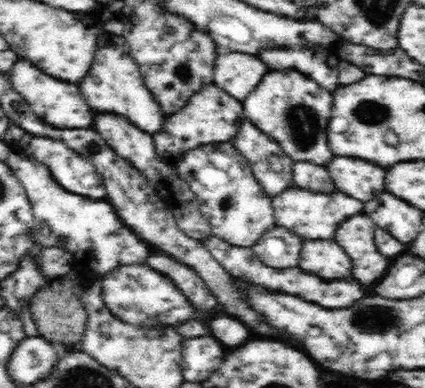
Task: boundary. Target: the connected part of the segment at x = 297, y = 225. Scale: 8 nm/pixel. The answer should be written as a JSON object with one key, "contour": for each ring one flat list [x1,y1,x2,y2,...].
{"contour":[[289,186,282,194,271,197,272,208,274,211,275,224,289,231,293,231,301,238,311,238,311,240,329,240,333,239,336,234,337,226,341,222,345,222,350,217,364,213,364,204,349,198,341,192,337,194,323,194,321,192,313,192,298,186]]}

